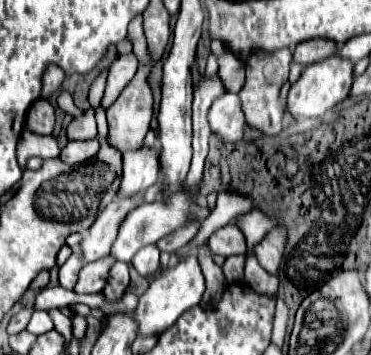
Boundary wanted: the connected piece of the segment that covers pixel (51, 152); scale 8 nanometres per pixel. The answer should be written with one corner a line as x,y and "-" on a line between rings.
23,130
17,143
17,160
21,169
26,169
27,160
31,157
42,159
57,158
59,147
51,135
37,135

